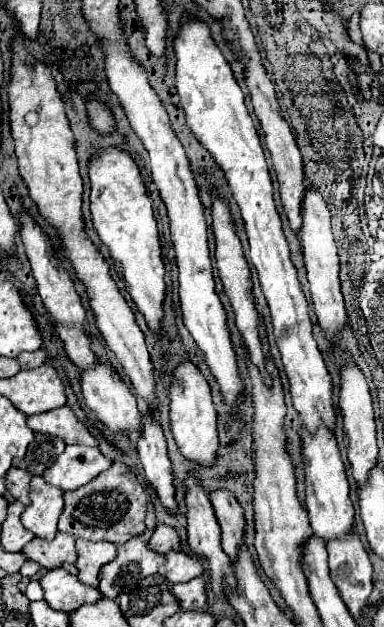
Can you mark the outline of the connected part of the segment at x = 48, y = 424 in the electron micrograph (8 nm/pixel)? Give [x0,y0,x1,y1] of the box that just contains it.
[28,406,98,446]

